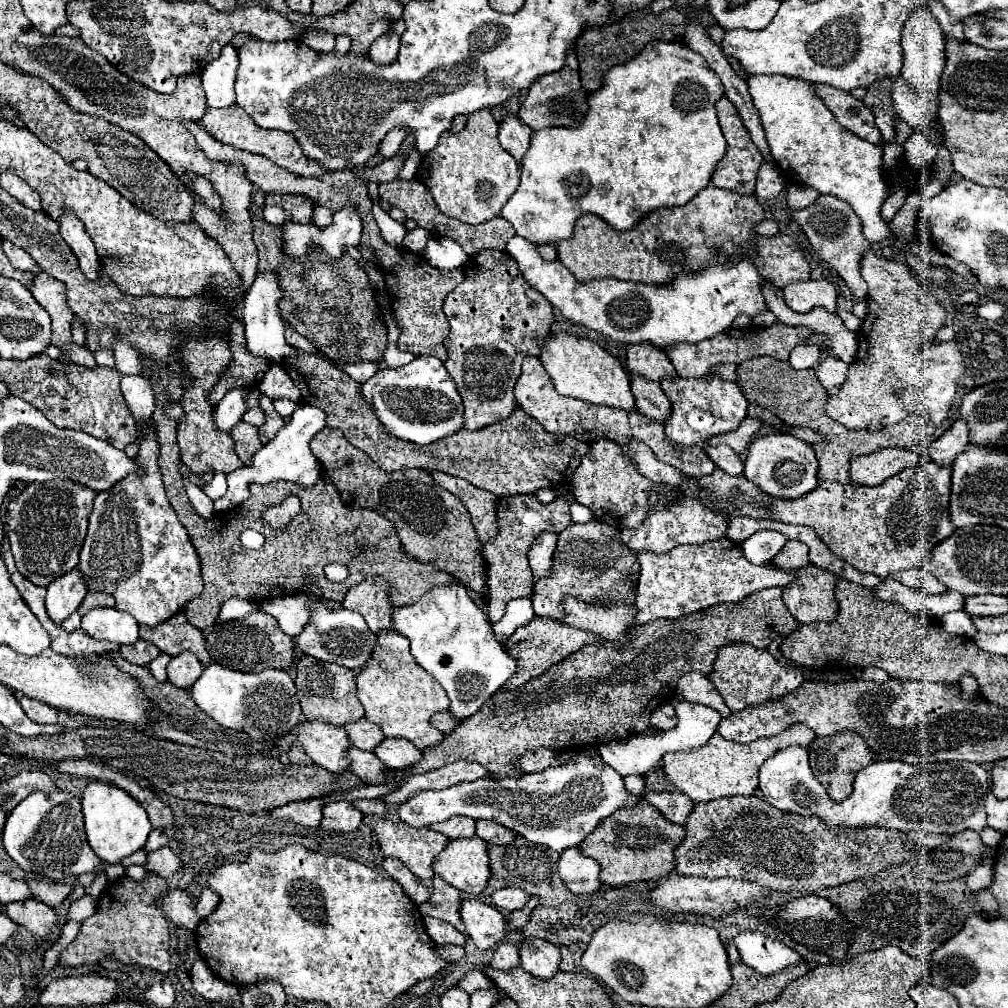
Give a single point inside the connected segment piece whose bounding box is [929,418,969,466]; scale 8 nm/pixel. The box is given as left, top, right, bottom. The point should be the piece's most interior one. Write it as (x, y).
(956, 439)

